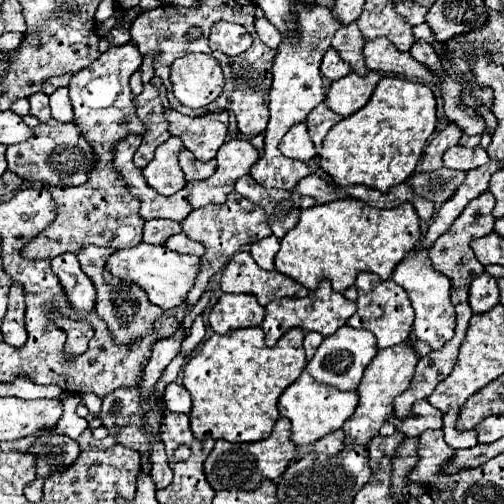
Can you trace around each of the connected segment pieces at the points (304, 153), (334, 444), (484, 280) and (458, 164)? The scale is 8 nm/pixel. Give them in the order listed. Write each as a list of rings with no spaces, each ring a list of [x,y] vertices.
[[[296,124],[288,130],[288,134],[282,138],[280,142],[280,150],[284,156],[294,158],[294,160],[302,160],[302,162],[310,162],[316,156],[316,146],[308,136],[306,124]]]
[[[336,430],[328,436],[324,436],[322,440],[318,440],[314,444],[314,452],[322,452],[322,454],[328,454],[328,456],[336,456],[338,452],[342,452],[346,446],[346,434],[342,430]]]
[[[482,274],[478,278],[474,278],[472,286],[470,286],[470,308],[474,310],[474,314],[482,314],[488,312],[490,308],[494,308],[498,304],[498,286],[496,280],[490,274]]]
[[[452,146],[444,152],[444,166],[454,170],[472,170],[478,166],[484,166],[488,162],[488,154],[484,148],[464,148],[464,146]]]

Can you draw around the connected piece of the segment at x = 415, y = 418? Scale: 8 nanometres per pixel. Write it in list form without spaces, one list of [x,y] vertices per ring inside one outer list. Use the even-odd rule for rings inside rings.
[[[416,400],[412,412],[404,420],[396,420],[396,416],[392,414],[388,422],[394,424],[394,428],[404,432],[406,436],[420,436],[424,430],[442,428],[442,412],[430,406],[428,400]]]

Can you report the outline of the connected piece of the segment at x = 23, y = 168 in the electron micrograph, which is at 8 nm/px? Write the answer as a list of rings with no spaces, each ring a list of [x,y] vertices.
[[[32,114],[24,116],[24,124],[32,128],[32,138],[20,144],[8,146],[6,160],[8,160],[8,170],[16,172],[24,180],[46,180],[48,184],[68,184],[68,186],[78,186],[88,180],[88,172],[92,170],[96,158],[92,154],[90,144],[82,138],[78,132],[76,124],[60,124],[54,118],[46,124],[36,120]]]

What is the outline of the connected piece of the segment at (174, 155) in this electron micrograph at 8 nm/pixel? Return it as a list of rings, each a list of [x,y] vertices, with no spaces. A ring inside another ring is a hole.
[[[172,136],[170,140],[158,146],[154,160],[142,170],[148,186],[160,192],[162,196],[172,196],[186,186],[184,172],[180,172],[180,166],[178,166],[180,148],[184,148],[182,140]]]

